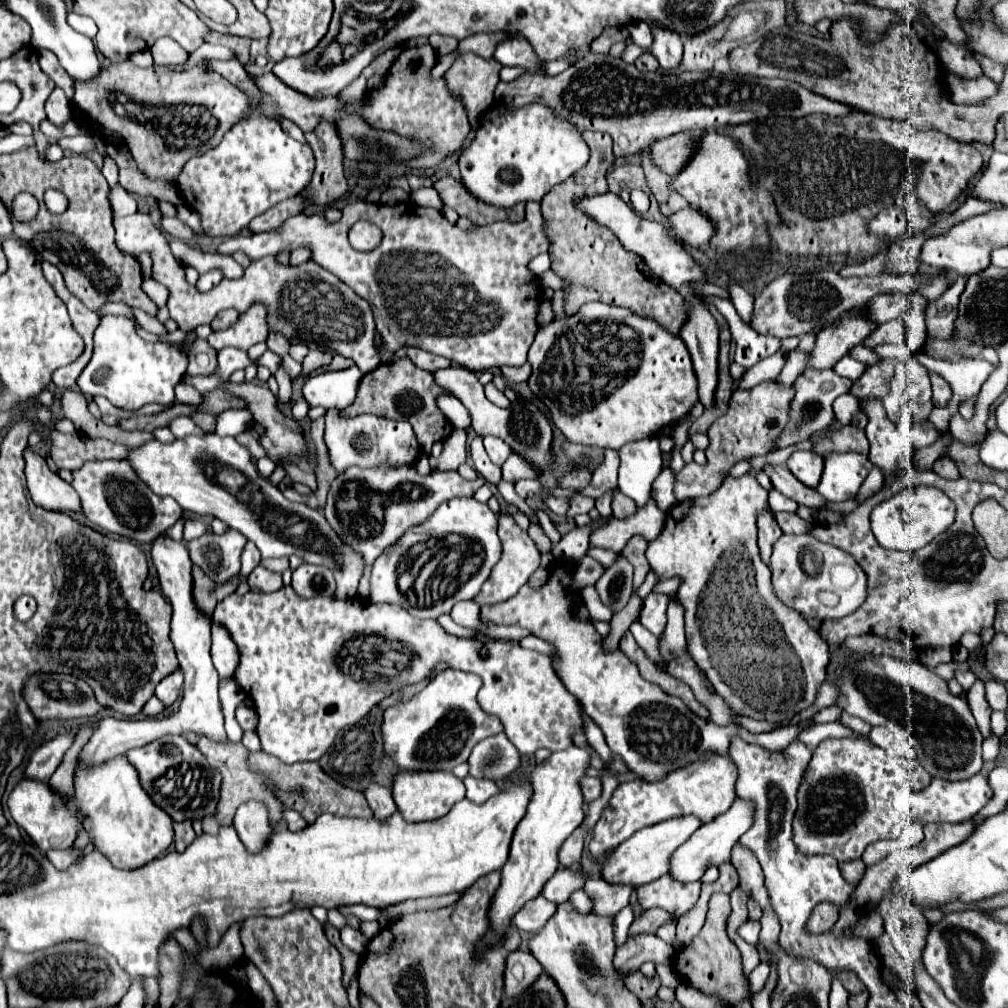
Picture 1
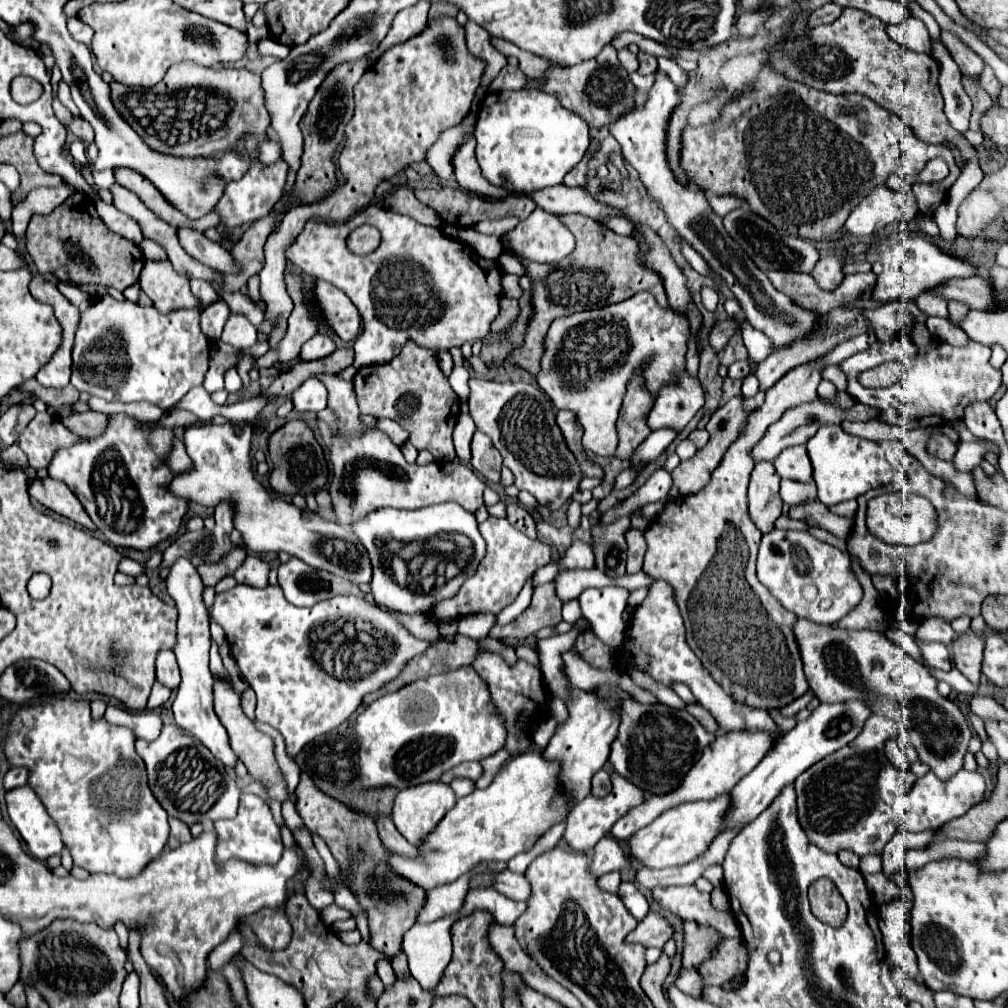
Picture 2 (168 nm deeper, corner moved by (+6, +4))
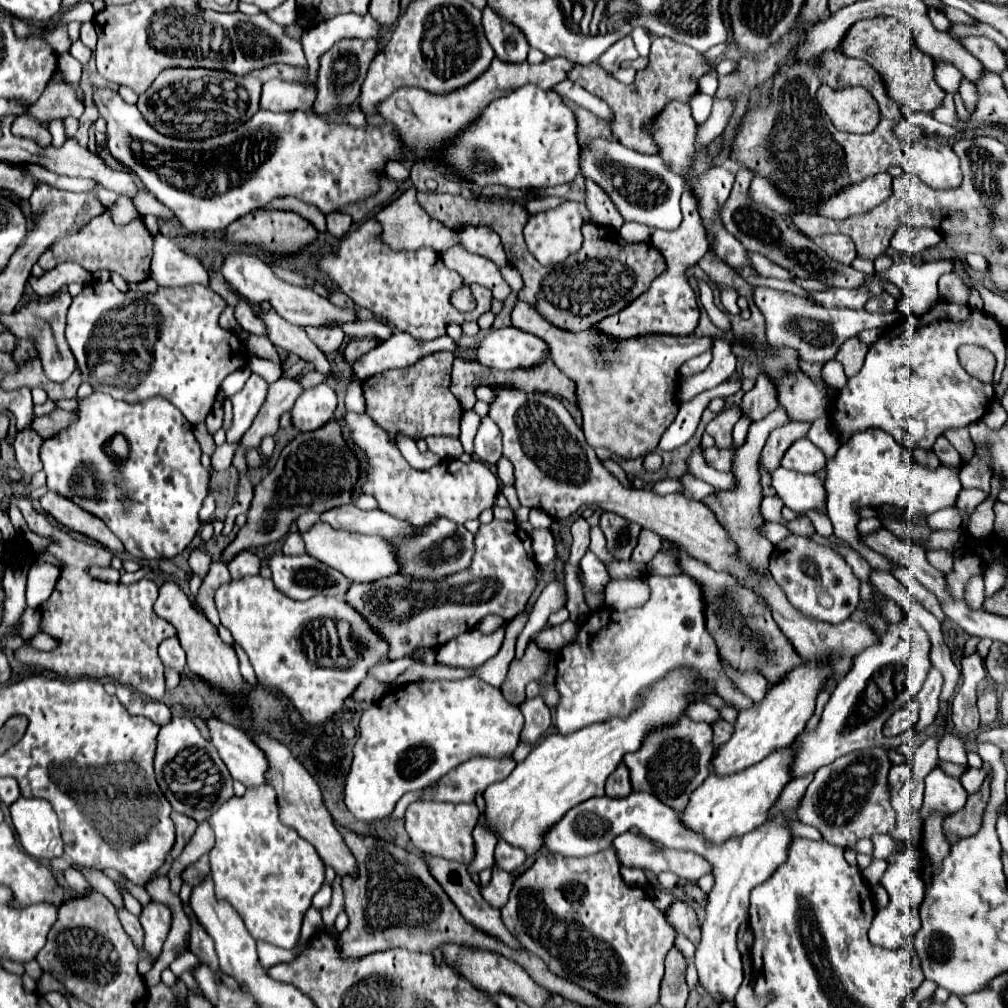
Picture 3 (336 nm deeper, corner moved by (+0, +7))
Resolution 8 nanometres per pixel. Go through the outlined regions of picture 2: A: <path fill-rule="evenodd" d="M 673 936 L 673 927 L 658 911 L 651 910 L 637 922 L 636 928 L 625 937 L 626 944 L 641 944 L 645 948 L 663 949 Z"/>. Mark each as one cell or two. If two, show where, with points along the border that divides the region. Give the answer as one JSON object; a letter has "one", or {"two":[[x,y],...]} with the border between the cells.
{"A":"one"}

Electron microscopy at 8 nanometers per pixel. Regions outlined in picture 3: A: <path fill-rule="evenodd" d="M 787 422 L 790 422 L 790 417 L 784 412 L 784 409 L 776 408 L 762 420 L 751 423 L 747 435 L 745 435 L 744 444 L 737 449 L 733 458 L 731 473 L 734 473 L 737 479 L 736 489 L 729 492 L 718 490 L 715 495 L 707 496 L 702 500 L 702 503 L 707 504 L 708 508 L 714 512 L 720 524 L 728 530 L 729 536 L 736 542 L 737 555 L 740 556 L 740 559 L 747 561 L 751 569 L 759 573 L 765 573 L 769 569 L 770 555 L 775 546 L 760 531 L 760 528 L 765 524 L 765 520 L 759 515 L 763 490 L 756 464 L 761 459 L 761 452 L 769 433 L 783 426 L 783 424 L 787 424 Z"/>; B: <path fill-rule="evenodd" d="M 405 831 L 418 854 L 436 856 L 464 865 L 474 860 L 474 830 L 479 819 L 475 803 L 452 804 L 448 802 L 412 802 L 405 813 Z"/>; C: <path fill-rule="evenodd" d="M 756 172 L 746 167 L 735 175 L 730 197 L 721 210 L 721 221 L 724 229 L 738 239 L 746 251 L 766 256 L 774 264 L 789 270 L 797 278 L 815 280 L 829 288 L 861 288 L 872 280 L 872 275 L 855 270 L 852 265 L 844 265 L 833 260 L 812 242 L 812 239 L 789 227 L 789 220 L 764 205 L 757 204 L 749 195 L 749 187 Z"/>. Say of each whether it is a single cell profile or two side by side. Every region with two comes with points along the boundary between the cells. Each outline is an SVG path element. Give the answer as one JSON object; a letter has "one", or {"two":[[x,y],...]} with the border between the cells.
{"A":"one","B":"one","C":"one"}

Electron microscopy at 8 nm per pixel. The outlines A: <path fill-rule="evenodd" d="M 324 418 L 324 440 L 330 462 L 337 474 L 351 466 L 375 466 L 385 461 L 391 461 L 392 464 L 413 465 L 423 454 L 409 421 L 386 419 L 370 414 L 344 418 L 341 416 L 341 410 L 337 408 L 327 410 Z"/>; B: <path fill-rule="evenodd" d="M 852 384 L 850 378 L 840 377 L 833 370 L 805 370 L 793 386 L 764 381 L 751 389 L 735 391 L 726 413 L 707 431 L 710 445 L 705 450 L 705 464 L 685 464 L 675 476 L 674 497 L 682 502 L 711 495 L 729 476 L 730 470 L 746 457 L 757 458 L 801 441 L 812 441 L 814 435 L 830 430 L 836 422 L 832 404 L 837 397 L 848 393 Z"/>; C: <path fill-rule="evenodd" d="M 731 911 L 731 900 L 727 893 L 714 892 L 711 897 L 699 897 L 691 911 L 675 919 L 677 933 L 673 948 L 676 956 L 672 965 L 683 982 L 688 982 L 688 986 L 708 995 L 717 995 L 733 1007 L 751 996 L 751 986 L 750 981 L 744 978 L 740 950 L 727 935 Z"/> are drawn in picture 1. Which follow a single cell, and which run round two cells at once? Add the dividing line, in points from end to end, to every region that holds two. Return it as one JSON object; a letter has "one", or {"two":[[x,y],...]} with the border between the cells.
{"A":"one","B":{"two":[[793,386],[794,393],[788,407],[787,422],[772,440],[769,451]]},"C":{"two":[[711,897],[706,906],[706,916],[701,929],[689,943],[676,953]]}}

